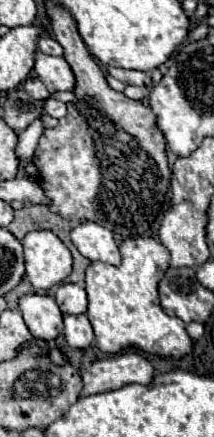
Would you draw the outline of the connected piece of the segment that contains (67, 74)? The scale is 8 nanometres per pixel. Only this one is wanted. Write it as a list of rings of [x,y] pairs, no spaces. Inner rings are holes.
[[[35,52],[33,72],[49,88],[49,92],[73,90],[73,84],[75,84],[73,72],[63,56],[49,56],[43,52]]]

